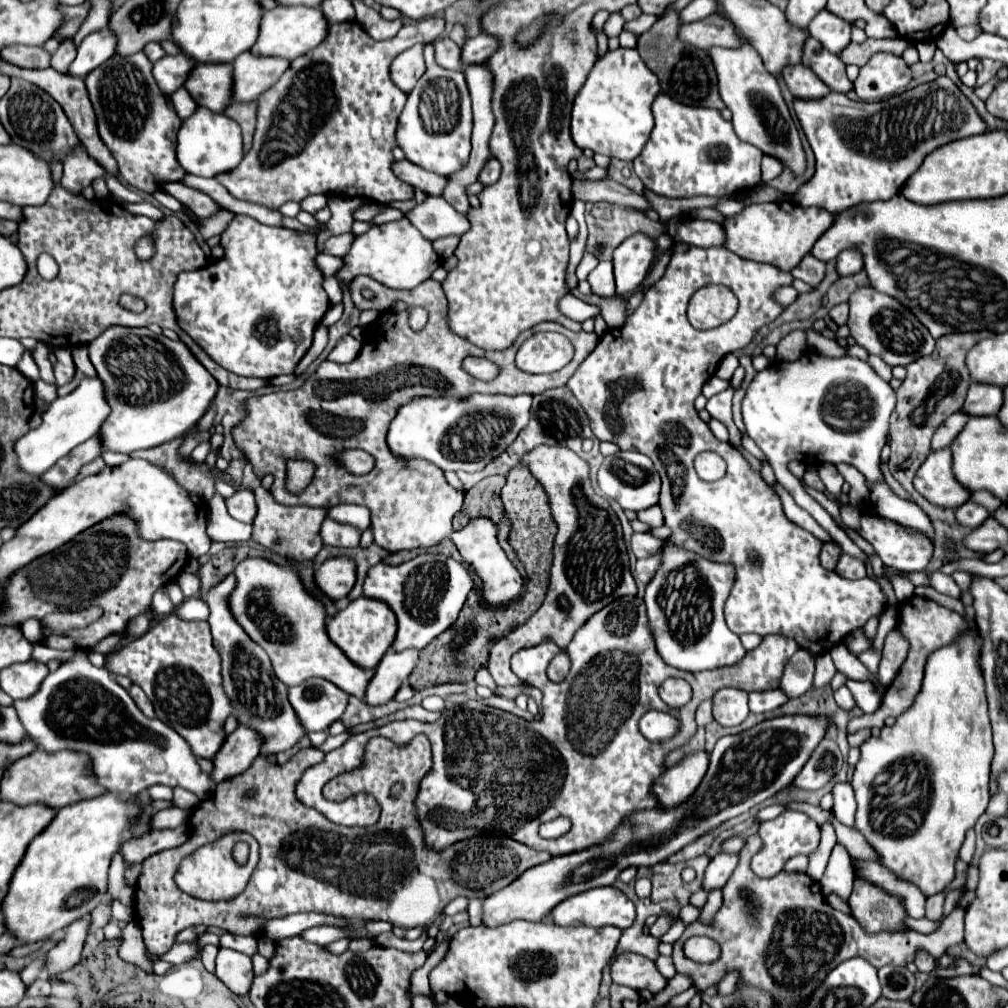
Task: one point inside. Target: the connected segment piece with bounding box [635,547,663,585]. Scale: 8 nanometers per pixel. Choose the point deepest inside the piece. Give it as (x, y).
(645, 568)

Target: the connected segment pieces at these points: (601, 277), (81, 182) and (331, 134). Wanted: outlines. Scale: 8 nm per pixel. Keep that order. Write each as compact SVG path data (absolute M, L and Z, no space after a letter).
M601 261L597 269L587 277L587 281L595 295L615 295L613 261Z
M83 147L69 153L63 161L63 167L61 185L73 195L81 195L83 187L91 185L93 179L105 175L105 169L95 159L91 159Z
M437 15L405 25L389 41L373 41L357 23L347 21L331 25L319 47L293 59L285 75L281 75L281 79L257 99L259 111L253 147L245 153L237 169L225 171L225 175L215 175L217 183L221 183L233 197L259 203L269 209L279 209L285 201L301 201L313 193L363 197L375 203L411 199L413 187L397 179L391 171L395 161L393 149L397 147L397 119L405 107L407 95L397 91L397 85L389 77L389 65L401 51L413 47L415 43L435 41L443 31L445 21Z

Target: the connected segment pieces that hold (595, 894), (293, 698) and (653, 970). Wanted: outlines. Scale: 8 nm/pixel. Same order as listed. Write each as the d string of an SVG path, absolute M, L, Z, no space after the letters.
M601 887L573 895L573 899L561 901L549 913L553 923L563 927L605 927L613 925L625 929L635 919L633 903L615 887Z
M309 679L289 687L289 703L293 705L305 733L325 731L337 721L347 707L347 693L327 679Z
M623 953L611 965L613 983L627 985L631 989L649 989L653 993L667 987L667 977L663 977L655 965L655 961L637 955Z

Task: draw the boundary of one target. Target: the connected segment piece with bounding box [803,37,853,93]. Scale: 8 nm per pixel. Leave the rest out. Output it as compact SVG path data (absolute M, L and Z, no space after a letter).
M805 39L803 47L803 63L819 75L823 83L827 83L833 91L847 93L853 89L853 83L845 75L845 65L833 53L829 53L817 39Z

